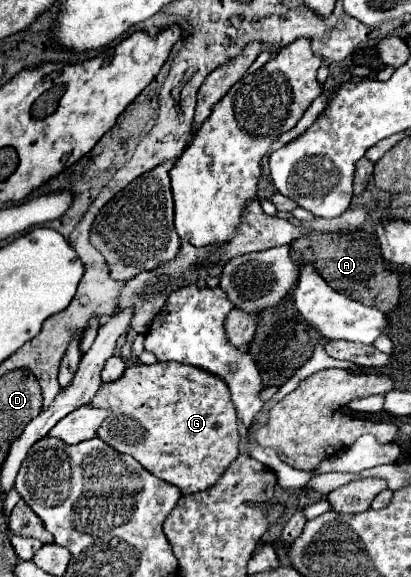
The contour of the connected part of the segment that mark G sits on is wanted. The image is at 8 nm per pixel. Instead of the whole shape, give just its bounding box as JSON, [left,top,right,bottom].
[90,362,238,494]

